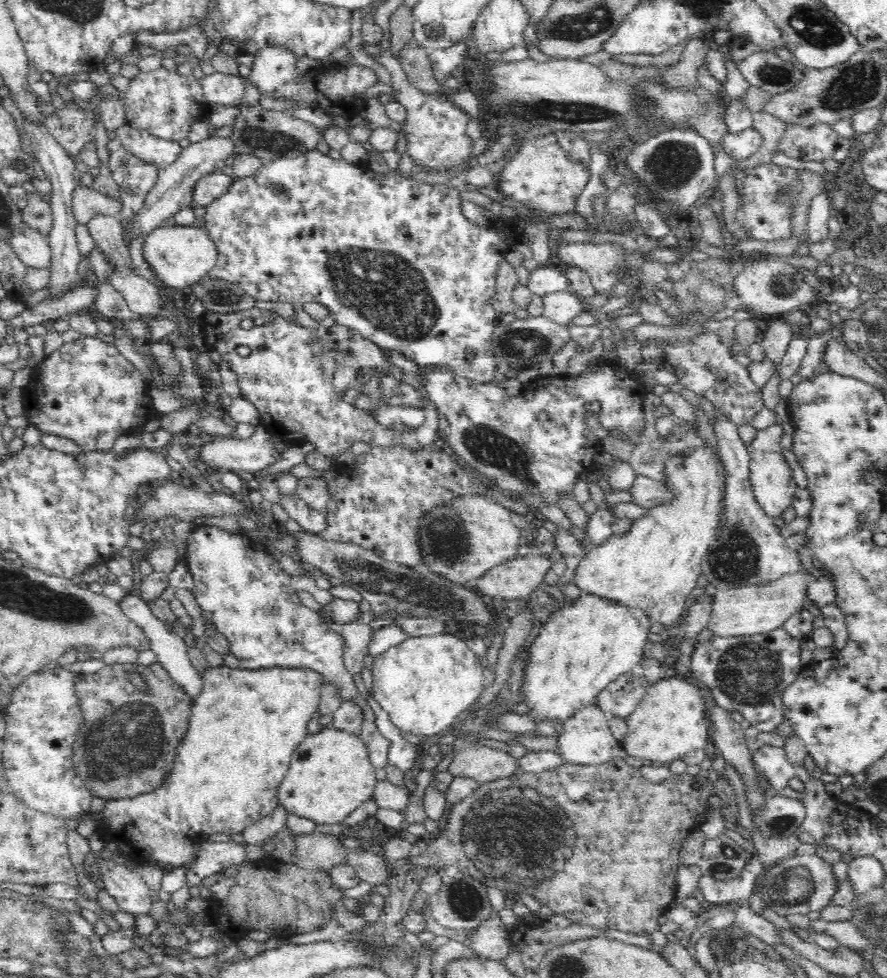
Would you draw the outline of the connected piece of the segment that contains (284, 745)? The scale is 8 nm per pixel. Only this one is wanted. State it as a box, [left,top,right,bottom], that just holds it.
[98,665,327,888]

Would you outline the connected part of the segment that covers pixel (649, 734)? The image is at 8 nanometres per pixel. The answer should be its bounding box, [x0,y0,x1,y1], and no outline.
[621,675,710,764]

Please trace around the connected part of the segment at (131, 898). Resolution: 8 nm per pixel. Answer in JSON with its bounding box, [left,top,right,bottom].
[95,857,153,916]

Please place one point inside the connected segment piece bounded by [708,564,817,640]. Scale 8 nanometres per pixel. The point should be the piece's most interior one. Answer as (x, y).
(749, 610)

